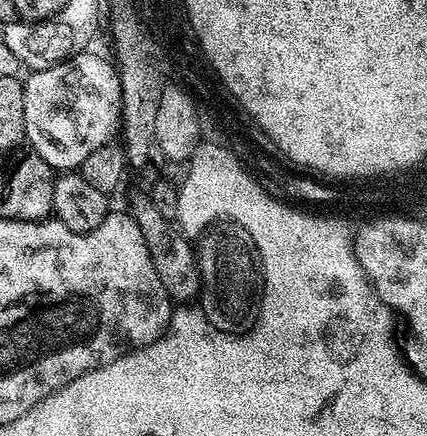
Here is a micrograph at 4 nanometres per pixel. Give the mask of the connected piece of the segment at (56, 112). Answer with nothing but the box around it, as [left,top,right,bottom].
[24,50,125,169]

